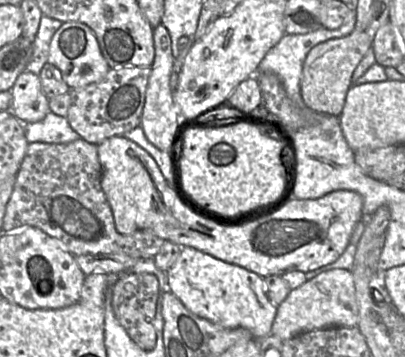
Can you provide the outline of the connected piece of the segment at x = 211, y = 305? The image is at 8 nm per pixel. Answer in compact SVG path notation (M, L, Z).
M188 246L182 247L167 275L170 291L195 315L225 328L244 328L256 340L271 334L278 306L269 301L260 275Z

